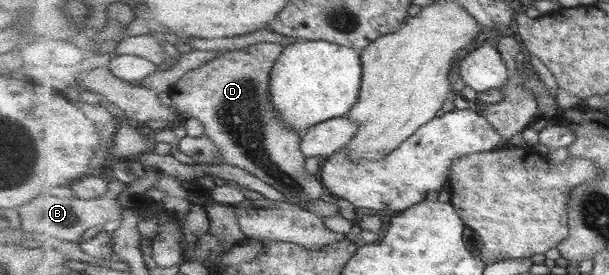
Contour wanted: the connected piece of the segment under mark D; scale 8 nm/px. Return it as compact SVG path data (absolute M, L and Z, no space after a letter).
M259 42L236 51L226 51L201 67L188 71L167 91L171 95L173 108L179 114L201 121L205 126L205 134L211 140L211 145L217 147L224 155L225 163L248 170L284 194L289 203L304 208L302 202L319 200L328 191L319 176L305 170L306 154L301 148L302 136L290 126L286 126L285 122L278 120L278 114L274 112L274 106L270 103L271 72L285 49L283 44Z

